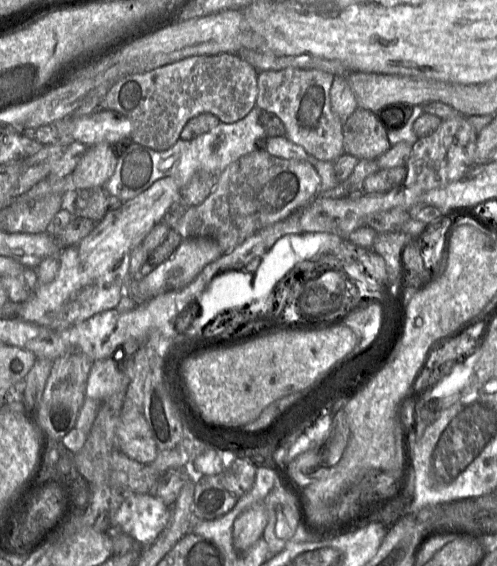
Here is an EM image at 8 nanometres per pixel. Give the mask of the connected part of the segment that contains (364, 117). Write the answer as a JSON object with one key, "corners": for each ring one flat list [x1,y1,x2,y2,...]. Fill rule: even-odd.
{"corners":[[357,108,342,124,344,153,360,159,377,159,392,145,376,114]]}

